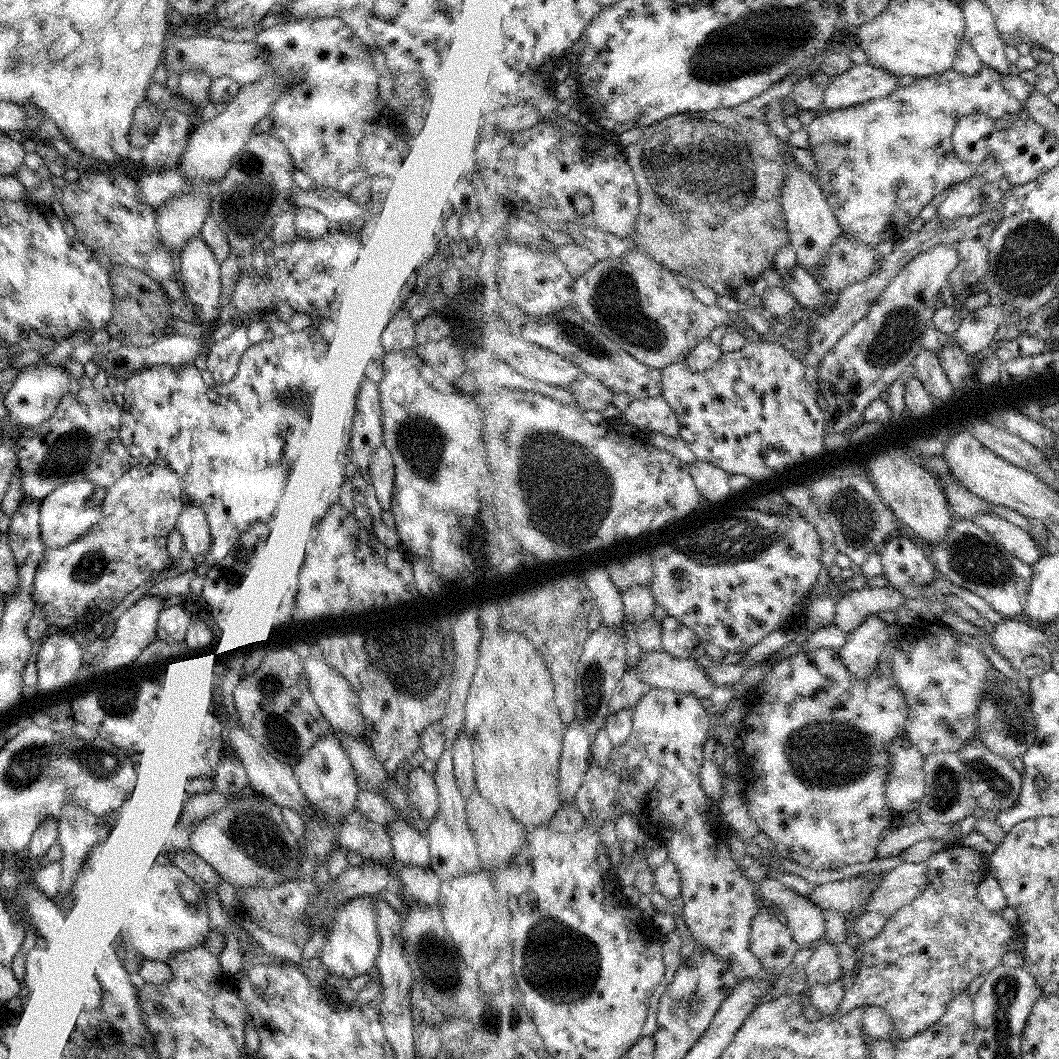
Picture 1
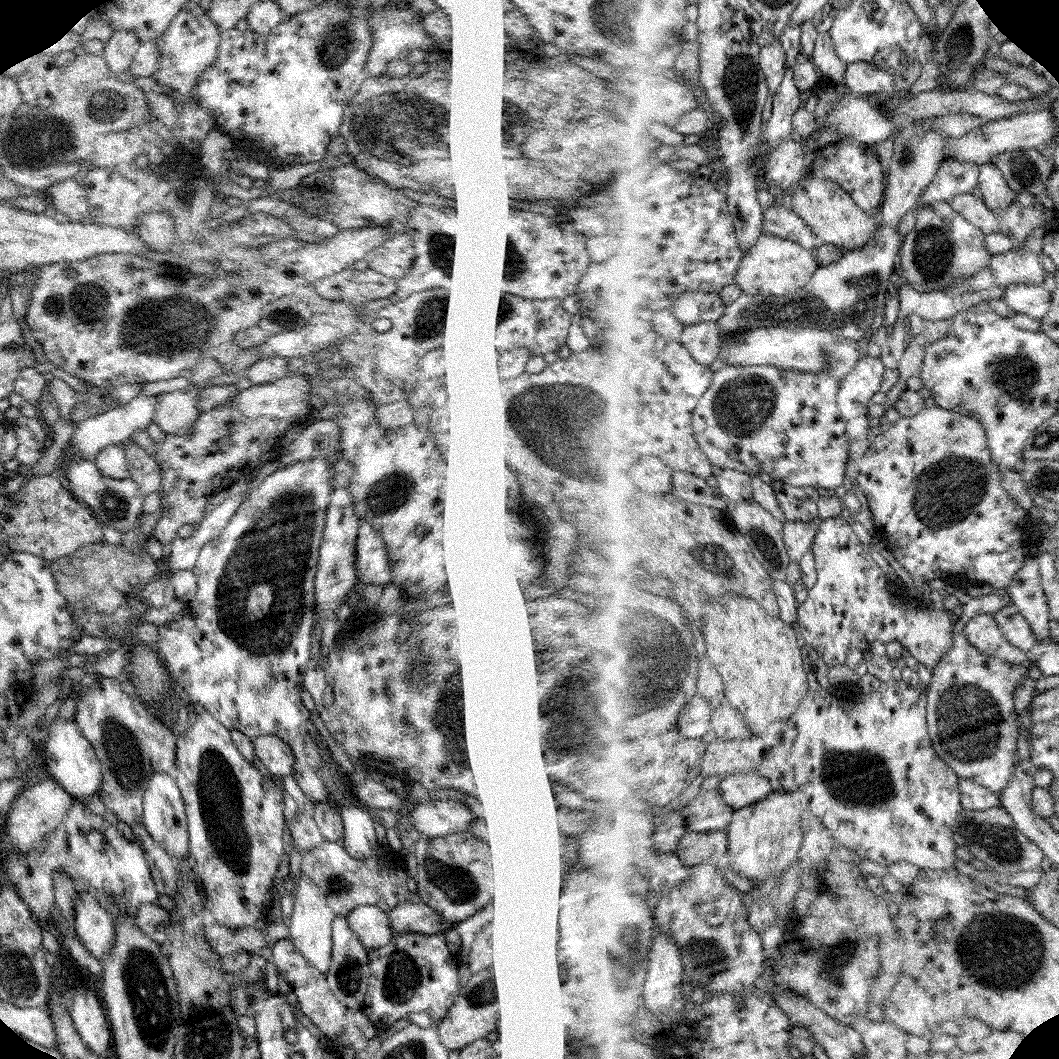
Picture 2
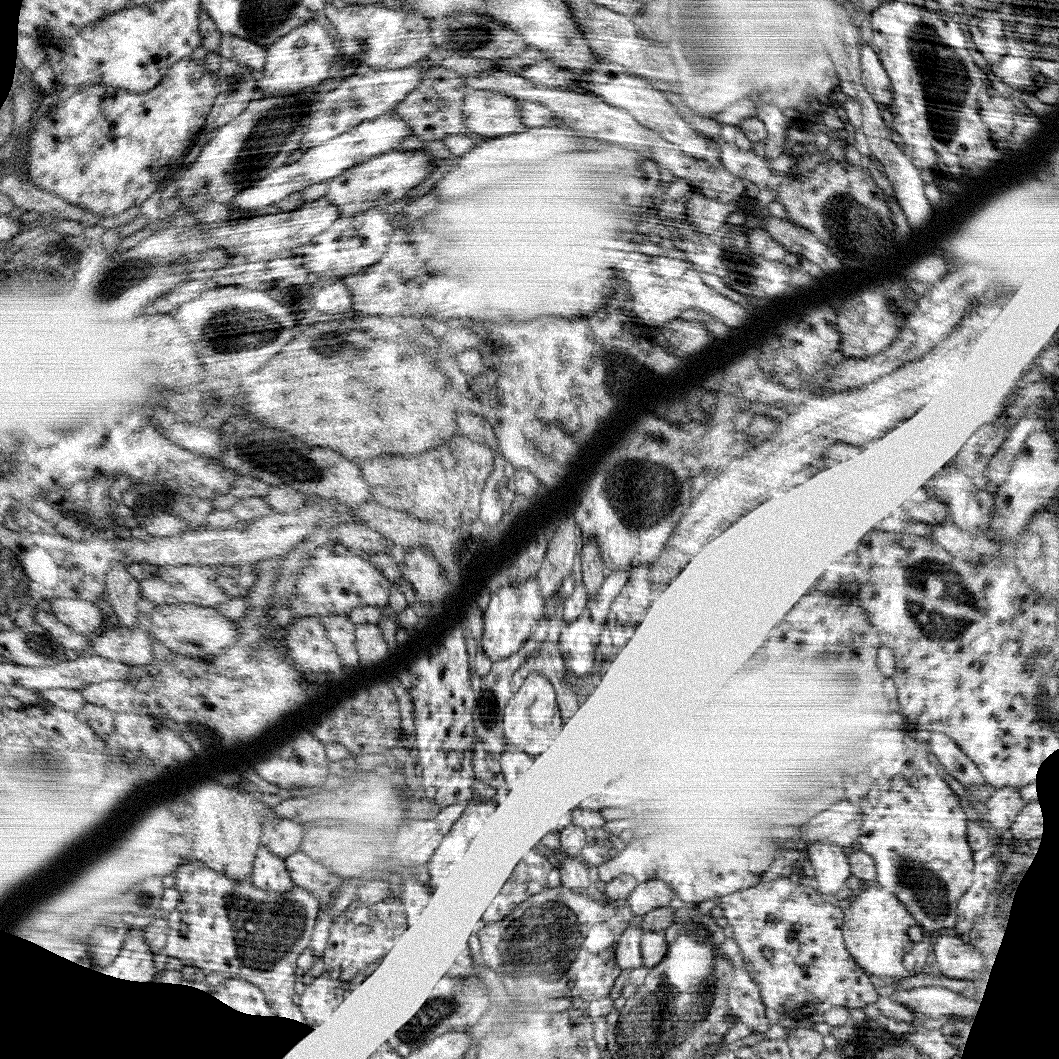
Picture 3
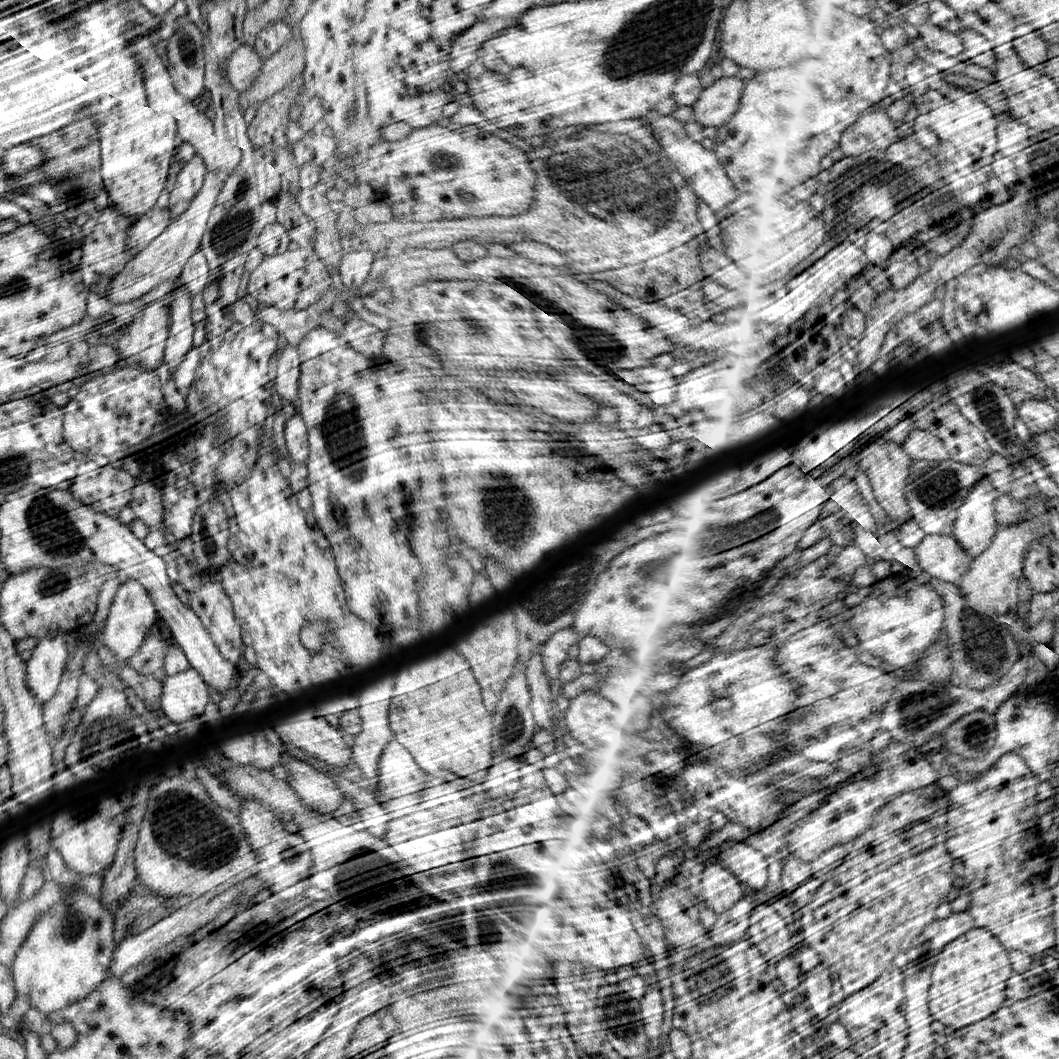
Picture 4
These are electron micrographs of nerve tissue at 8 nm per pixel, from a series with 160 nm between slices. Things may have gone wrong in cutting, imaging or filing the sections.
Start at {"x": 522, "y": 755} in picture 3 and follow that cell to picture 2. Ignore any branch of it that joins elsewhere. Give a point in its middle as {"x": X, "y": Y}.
{"x": 786, "y": 164}

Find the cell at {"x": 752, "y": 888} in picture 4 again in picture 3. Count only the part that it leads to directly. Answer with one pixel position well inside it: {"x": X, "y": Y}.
{"x": 127, "y": 648}

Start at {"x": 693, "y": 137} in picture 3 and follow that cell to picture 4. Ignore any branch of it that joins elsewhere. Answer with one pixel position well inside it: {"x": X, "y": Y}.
{"x": 130, "y": 617}

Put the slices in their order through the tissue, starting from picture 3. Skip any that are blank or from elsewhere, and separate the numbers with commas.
3, 4, 1, 2

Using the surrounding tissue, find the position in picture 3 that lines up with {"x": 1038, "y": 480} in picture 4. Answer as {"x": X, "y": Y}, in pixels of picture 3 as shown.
{"x": 304, "y": 983}

